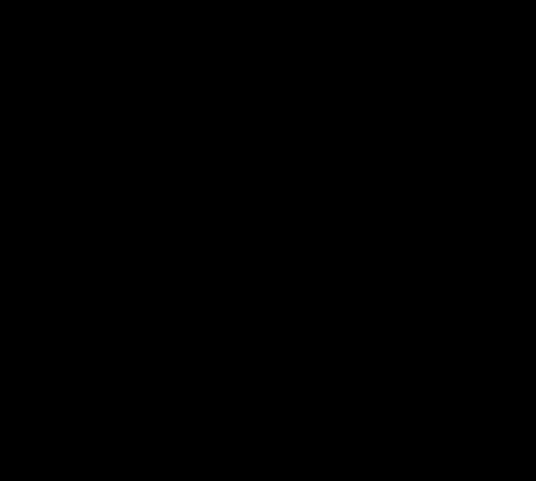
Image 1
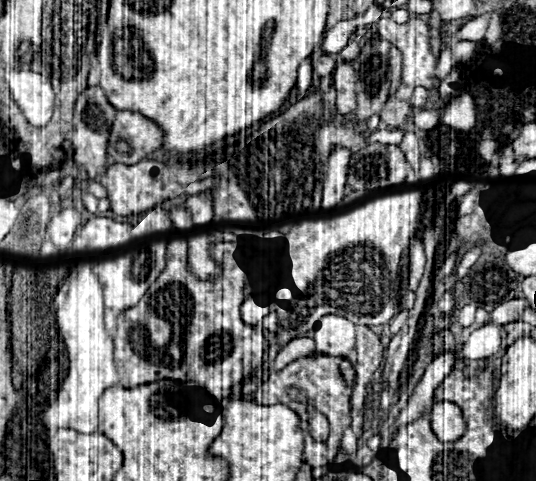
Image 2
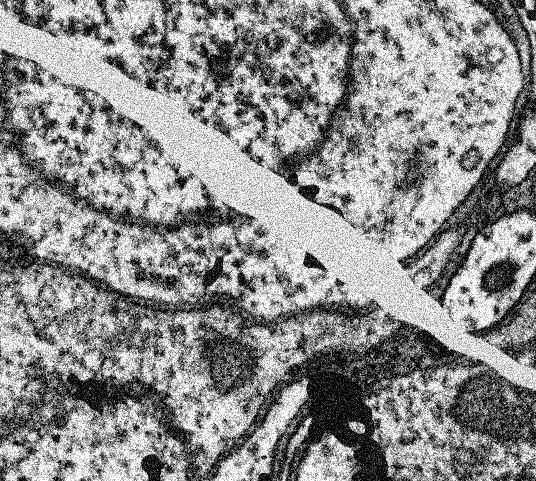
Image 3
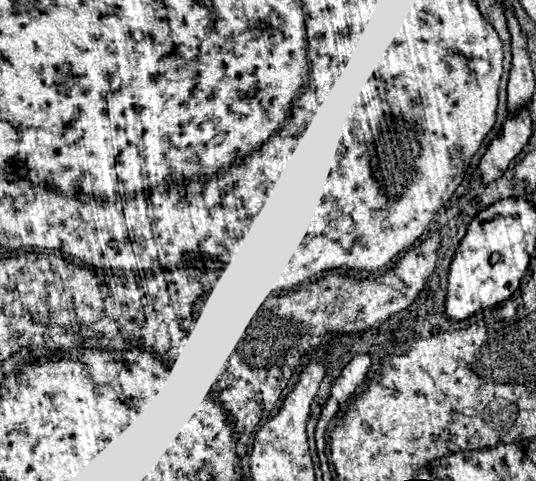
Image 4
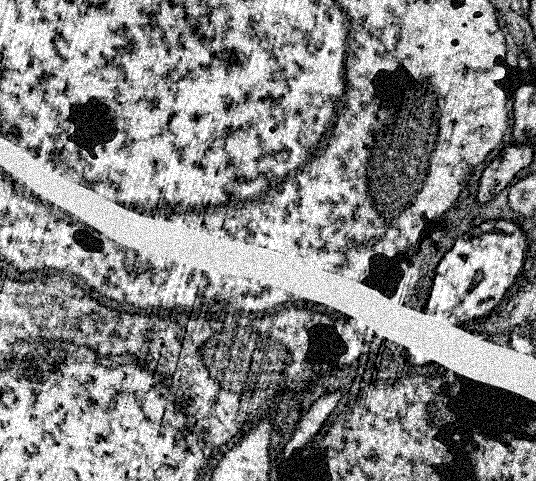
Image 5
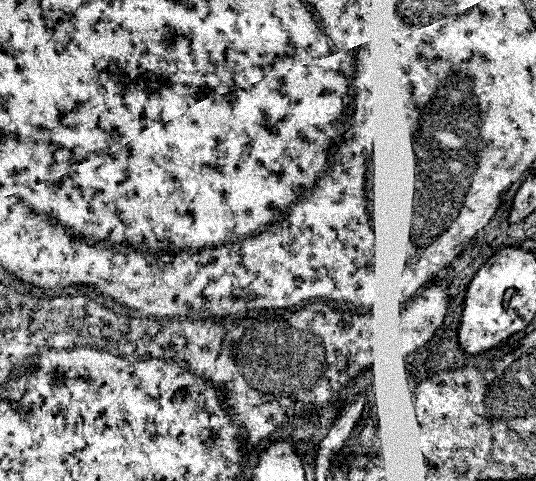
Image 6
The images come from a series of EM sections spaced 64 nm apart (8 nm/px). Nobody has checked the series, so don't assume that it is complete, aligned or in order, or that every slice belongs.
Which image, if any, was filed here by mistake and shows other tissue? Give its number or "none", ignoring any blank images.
2

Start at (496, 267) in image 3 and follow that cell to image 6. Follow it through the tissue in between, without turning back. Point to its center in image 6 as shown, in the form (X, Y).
(528, 267)

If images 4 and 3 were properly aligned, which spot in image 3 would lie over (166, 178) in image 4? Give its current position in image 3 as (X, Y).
(198, 226)

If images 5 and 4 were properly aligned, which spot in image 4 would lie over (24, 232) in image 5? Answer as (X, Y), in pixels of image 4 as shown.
(2, 217)

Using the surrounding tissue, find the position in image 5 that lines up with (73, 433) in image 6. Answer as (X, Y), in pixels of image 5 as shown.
(45, 416)

